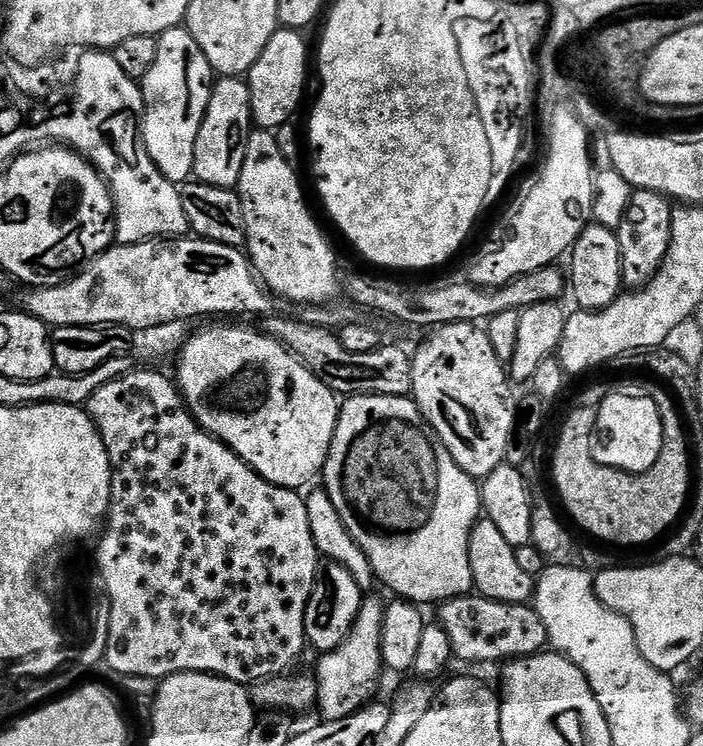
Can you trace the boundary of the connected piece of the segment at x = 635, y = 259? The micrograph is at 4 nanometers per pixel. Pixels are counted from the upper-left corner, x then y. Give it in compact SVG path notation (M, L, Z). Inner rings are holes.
M636 190L631 193L621 224L615 228L620 247L620 279L629 289L643 288L660 269L672 241L673 211L673 205L656 192Z

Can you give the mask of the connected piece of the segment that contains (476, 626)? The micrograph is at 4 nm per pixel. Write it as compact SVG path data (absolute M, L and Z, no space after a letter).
M479 594L459 596L439 605L438 623L452 647L453 657L468 664L496 664L527 658L549 647L546 628L535 607L528 604L503 604Z

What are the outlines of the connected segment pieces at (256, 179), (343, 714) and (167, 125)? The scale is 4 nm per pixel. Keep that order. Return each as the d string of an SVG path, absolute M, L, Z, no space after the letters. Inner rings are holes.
M256 130L244 141L244 161L240 171L240 180L235 191L240 198L240 209L244 216L244 238L246 255L261 285L273 297L281 296L299 306L328 306L336 296L336 256L328 245L326 237L320 233L314 217L304 205L304 192L300 189L300 180L291 168L289 157L278 152L271 131Z
M365 595L360 603L358 618L350 634L332 652L323 653L316 664L316 684L314 683L314 704L320 707L325 721L341 720L365 707L373 699L376 683L382 673L380 642L384 621L385 601ZM372 696L372 697L371 697Z
M177 26L156 37L154 64L139 85L144 113L138 116L138 140L142 151L160 175L177 186L193 175L194 146L200 129L201 113L192 112L192 79L201 61L194 38L187 27Z

